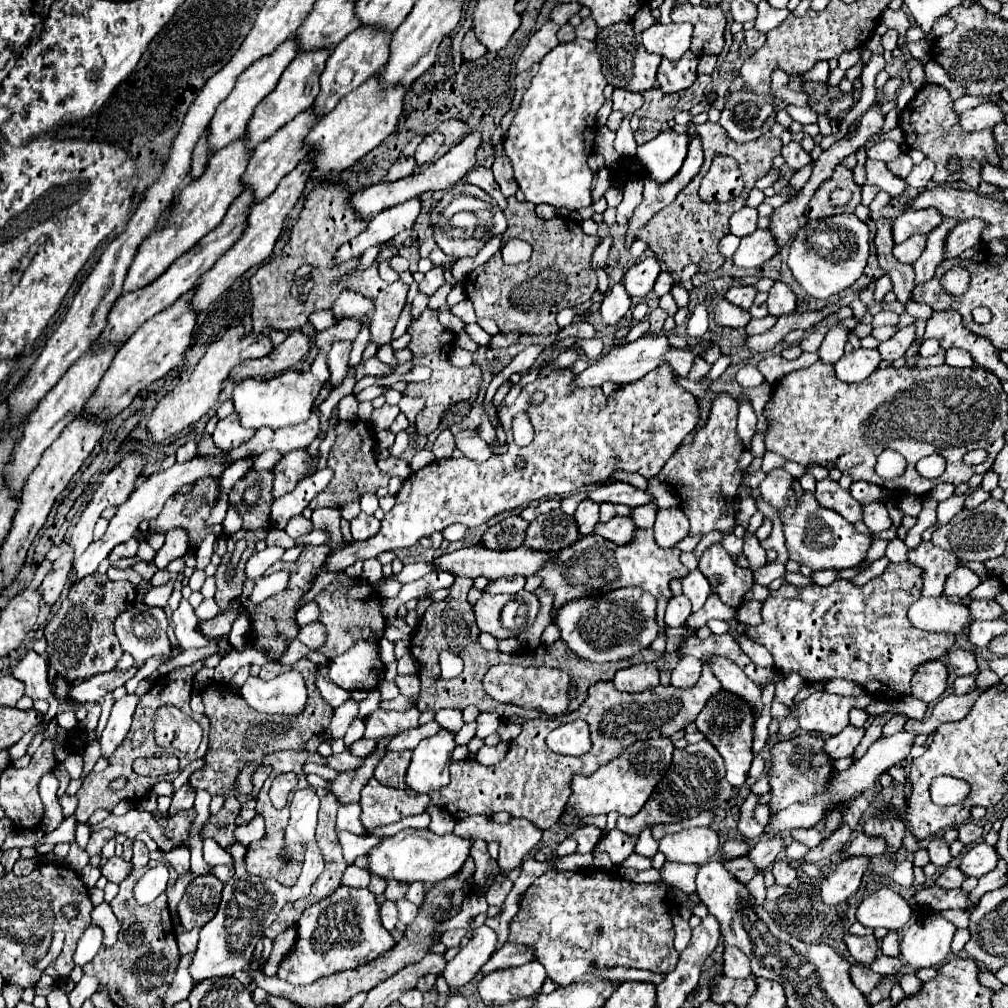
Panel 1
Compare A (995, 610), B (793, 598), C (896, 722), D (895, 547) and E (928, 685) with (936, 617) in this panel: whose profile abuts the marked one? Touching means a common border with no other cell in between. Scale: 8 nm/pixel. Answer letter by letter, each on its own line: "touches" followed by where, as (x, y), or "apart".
A: touches (968, 613)
B: touches (922, 628)
C: apart
D: apart
E: apart

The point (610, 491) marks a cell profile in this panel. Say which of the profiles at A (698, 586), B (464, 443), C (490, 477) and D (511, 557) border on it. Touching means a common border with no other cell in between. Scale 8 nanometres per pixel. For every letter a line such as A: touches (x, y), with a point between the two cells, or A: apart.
A: apart
B: apart
C: touches (598, 484)
D: apart

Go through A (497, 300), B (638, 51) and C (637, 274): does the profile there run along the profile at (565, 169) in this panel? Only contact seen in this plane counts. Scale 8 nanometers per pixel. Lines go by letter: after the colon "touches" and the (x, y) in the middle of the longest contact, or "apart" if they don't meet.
A: touches (531, 202)
B: touches (601, 62)
C: apart

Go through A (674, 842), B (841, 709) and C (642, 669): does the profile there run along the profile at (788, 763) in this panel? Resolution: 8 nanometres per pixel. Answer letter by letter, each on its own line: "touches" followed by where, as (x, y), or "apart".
A: apart
B: touches (814, 731)
C: apart

